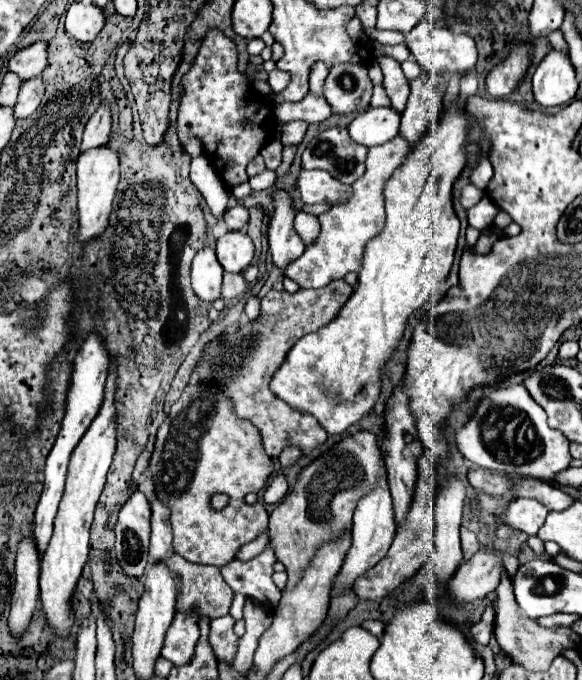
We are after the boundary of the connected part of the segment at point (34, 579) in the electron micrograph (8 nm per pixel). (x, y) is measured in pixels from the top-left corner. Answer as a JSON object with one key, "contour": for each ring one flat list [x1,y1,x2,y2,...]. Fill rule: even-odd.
{"contour":[[26,536,20,540,16,552,16,586,8,618,10,632,16,636,28,628,30,618,38,606,40,598,38,576,40,576,40,552,36,548,34,536]]}

